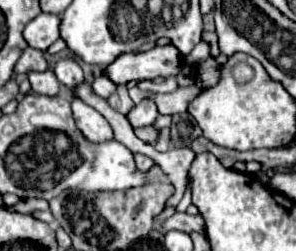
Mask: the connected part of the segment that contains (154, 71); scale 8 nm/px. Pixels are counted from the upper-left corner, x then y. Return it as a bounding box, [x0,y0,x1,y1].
[103,46,183,84]

